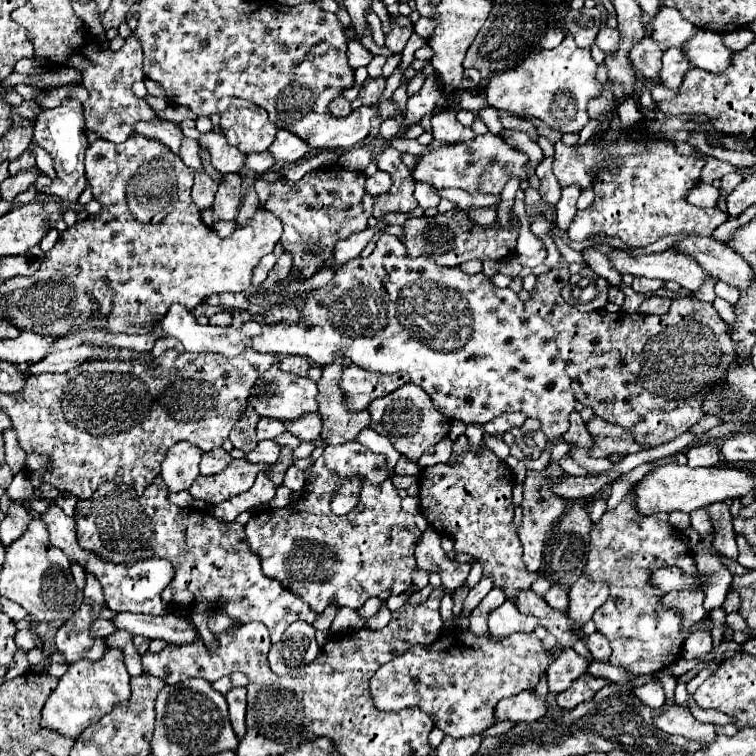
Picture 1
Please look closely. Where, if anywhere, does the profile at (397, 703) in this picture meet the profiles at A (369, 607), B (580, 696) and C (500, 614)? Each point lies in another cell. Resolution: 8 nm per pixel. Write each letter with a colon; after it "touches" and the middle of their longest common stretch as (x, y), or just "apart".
A: apart
B: apart
C: touches (518, 632)

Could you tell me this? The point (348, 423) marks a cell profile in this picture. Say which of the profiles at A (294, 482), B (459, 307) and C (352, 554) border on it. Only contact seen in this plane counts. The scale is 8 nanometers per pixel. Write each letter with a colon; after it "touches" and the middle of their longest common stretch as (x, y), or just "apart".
A: apart
B: touches (335, 362)
C: touches (341, 443)

